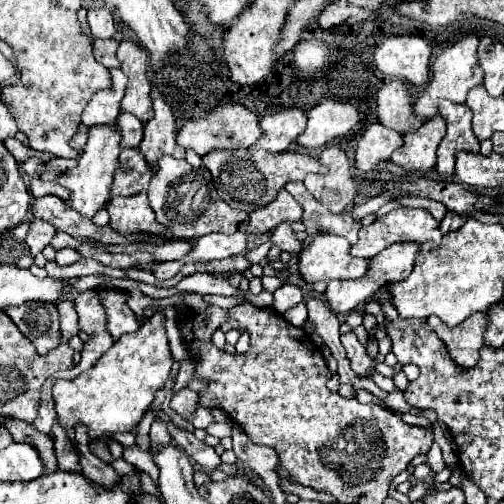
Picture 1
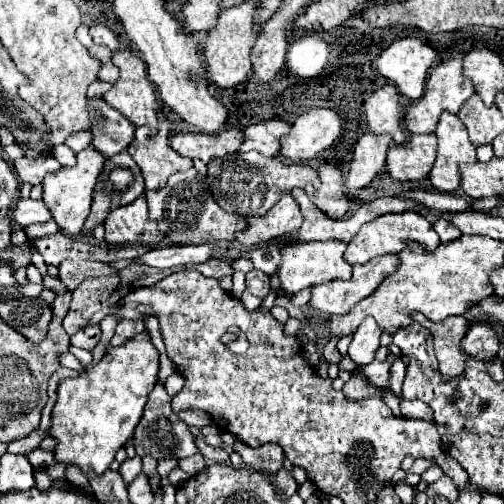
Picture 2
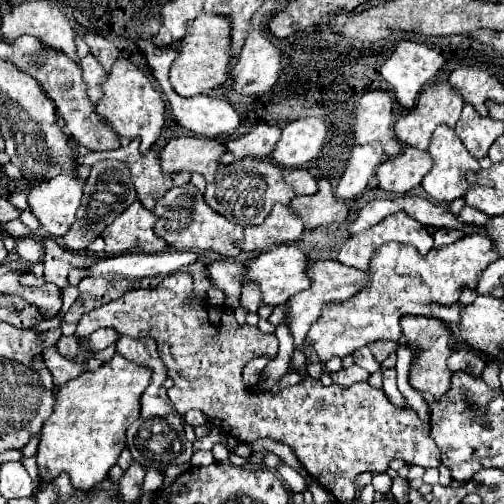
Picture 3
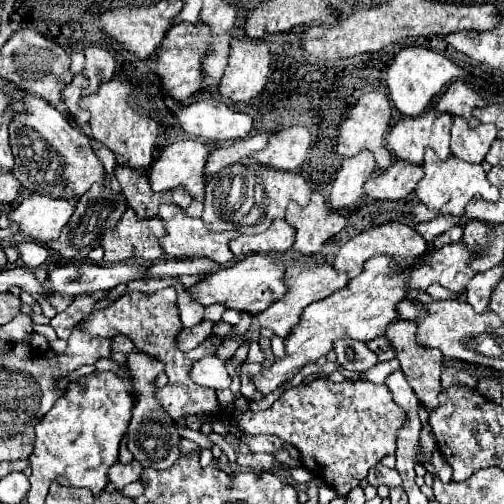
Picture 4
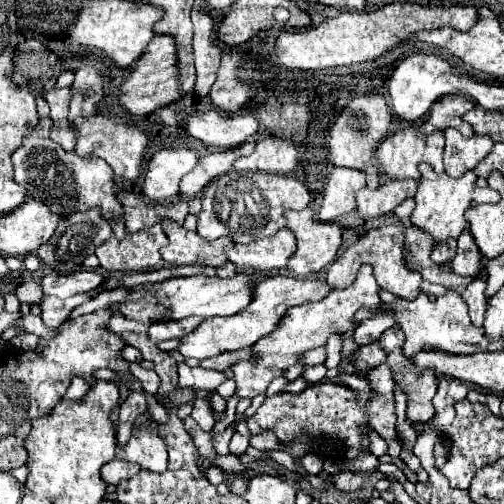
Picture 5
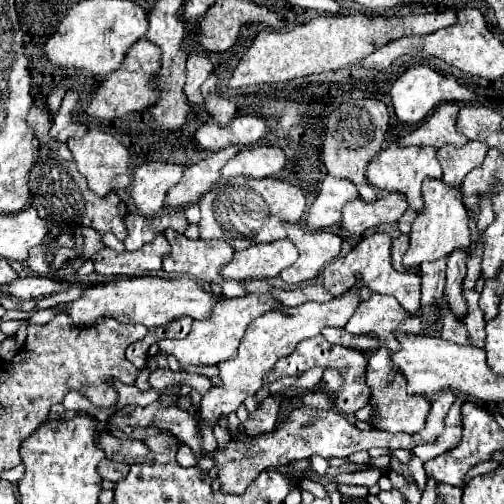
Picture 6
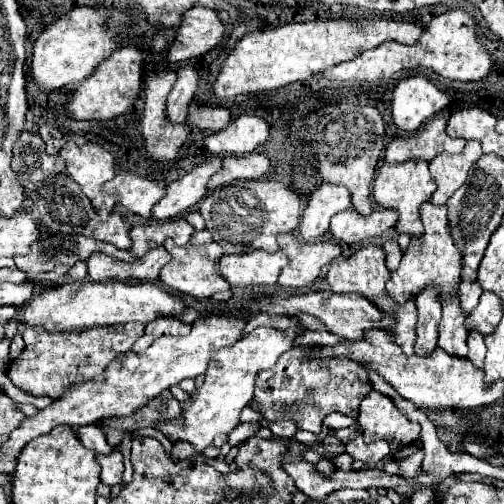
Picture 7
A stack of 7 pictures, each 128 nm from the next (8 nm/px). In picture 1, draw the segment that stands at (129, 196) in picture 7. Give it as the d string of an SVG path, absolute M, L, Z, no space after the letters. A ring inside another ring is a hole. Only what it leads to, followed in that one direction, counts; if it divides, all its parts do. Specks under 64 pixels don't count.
M226 102L214 110L208 110L202 120L188 120L180 128L176 136L176 144L180 144L180 148L184 150L194 150L198 156L206 156L208 152L216 152L216 150L250 148L258 138L260 138L260 126L258 126L256 114L248 112L240 104Z

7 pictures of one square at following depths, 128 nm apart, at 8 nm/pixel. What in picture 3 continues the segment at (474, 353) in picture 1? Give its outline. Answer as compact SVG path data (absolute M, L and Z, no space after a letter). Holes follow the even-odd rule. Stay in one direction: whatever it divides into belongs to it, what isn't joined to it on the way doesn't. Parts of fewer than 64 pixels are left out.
M404 316L404 318L400 318L400 326L402 326L404 342L406 342L408 350L412 352L410 376L408 376L410 386L416 388L418 392L432 394L436 400L442 398L444 392L450 388L452 374L448 372L446 360L450 356L450 350L454 348L452 346L452 336L450 336L446 324L442 320L426 318L426 316Z

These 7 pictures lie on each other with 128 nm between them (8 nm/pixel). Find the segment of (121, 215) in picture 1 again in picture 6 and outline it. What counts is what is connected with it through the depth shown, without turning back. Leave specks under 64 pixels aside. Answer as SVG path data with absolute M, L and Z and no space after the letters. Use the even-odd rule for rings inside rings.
M158 236L144 248L136 252L112 252L102 248L90 260L94 272L100 276L138 276L146 272L158 272L162 268L162 258L170 252L170 244L164 236Z

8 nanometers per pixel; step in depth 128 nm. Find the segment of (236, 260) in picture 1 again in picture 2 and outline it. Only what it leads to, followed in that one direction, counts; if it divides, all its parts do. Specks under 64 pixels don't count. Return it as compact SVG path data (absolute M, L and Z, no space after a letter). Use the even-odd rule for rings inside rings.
M210 258L198 266L194 266L200 274L208 276L208 278L224 278L224 276L230 276L232 274L232 268L230 268L230 262L224 262L224 260L216 260L216 258Z

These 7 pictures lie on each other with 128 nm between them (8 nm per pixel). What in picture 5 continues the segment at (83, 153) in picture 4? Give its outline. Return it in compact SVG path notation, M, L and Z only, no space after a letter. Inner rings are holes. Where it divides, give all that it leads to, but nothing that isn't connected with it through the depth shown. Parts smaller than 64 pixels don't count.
M42 118L40 124L30 132L24 144L12 154L14 180L22 184L30 196L50 206L54 214L68 218L74 212L86 212L100 208L106 220L120 220L122 206L114 194L114 172L104 160L80 160L76 152L64 152L50 140L50 120Z

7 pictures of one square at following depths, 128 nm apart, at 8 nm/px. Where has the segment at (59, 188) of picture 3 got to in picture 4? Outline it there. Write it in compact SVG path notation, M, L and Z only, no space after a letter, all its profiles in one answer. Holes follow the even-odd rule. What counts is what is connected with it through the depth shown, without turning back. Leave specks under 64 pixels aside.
M30 194L8 214L8 220L18 224L18 232L24 238L46 244L48 240L56 240L72 212L74 200L52 200L48 196Z

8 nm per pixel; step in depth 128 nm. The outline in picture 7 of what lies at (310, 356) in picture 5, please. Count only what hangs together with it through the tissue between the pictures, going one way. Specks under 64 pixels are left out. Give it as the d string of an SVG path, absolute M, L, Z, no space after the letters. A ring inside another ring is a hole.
M292 348L284 352L284 356L280 356L270 370L258 372L254 390L254 402L258 406L252 408L268 422L294 420L300 430L318 434L322 430L322 420L326 414L339 412L356 418L360 400L368 396L370 390L370 376L360 364L336 358L304 358L302 348Z

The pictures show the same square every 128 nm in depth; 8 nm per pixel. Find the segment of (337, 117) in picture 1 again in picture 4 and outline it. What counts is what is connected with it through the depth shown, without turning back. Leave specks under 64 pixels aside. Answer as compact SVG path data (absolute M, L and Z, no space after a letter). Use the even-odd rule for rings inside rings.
M292 126L276 134L270 134L268 146L252 154L250 158L260 162L262 166L292 172L304 164L310 144L312 144L312 134L308 132L308 128Z

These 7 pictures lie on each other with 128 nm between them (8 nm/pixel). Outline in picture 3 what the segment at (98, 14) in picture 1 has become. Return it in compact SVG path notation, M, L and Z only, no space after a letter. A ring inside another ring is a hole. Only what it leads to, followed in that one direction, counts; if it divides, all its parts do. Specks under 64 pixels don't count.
M86 34L84 42L88 44L90 54L104 66L106 72L110 72L112 64L118 60L118 54L120 54L118 48L112 42L108 42L106 38L98 36L98 34Z

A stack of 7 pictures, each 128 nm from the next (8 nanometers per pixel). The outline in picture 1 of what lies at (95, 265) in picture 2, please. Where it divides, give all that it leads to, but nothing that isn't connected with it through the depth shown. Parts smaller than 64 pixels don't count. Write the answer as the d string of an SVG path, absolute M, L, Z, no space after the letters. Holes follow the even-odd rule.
M58 250L56 254L56 264L58 266L70 266L74 262L78 262L82 256L76 250ZM130 268L125 271L130 279L142 281L146 284L155 286L155 276L152 272L142 268Z

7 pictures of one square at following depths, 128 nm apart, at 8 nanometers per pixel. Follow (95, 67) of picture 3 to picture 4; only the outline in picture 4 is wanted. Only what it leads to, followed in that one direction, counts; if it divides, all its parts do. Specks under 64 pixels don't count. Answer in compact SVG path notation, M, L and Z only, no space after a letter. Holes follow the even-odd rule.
M78 74L78 76L74 76L72 78L72 82L60 92L60 96L62 96L62 102L64 102L64 106L66 106L66 110L68 110L68 114L78 122L78 128L82 130L82 132L86 132L86 124L88 124L88 114L84 112L84 110L80 110L80 94L82 94L82 90L88 86L88 80L82 76L82 74Z

